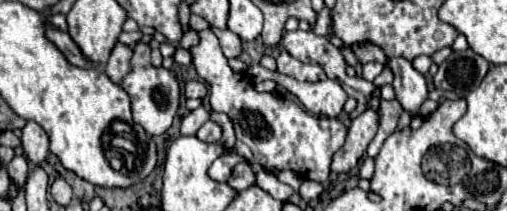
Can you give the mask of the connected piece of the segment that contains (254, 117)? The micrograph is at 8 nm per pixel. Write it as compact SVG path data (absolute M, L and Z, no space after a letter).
M200 31L200 43L190 49L198 75L210 87L212 111L226 113L236 131L236 153L248 163L262 165L270 173L274 169L290 169L310 181L326 181L330 175L332 155L344 145L346 125L338 119L318 117L304 111L298 103L276 93L258 93L248 75L234 73L220 51L220 43L212 31Z

